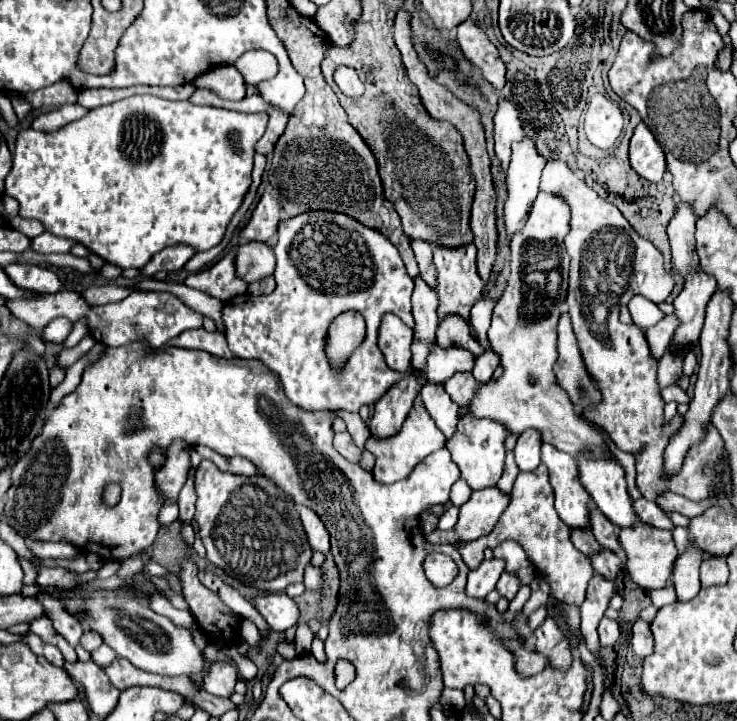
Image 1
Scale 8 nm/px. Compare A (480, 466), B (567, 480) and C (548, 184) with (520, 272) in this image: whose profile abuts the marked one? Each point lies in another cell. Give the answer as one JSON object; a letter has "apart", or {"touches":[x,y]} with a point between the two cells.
{"A":{"touches":[490,419]},"B":{"touches":[558,449]},"C":{"touches":[564,237]}}

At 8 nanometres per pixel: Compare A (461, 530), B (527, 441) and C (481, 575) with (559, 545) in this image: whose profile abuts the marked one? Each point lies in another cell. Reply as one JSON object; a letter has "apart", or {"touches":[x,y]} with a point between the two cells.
{"A":{"touches":[491,530]},"B":{"touches":[529,471]},"C":{"touches":[477,567]}}

